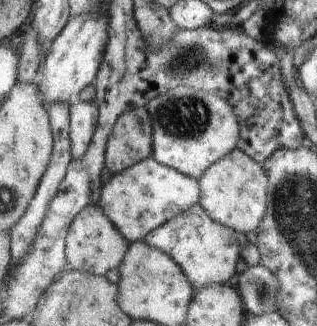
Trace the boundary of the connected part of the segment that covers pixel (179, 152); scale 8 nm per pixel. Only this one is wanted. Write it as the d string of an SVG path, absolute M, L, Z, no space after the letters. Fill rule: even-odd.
M181 86L156 97L148 105L155 129L158 162L201 180L205 172L239 147L242 123L236 107L223 95Z

